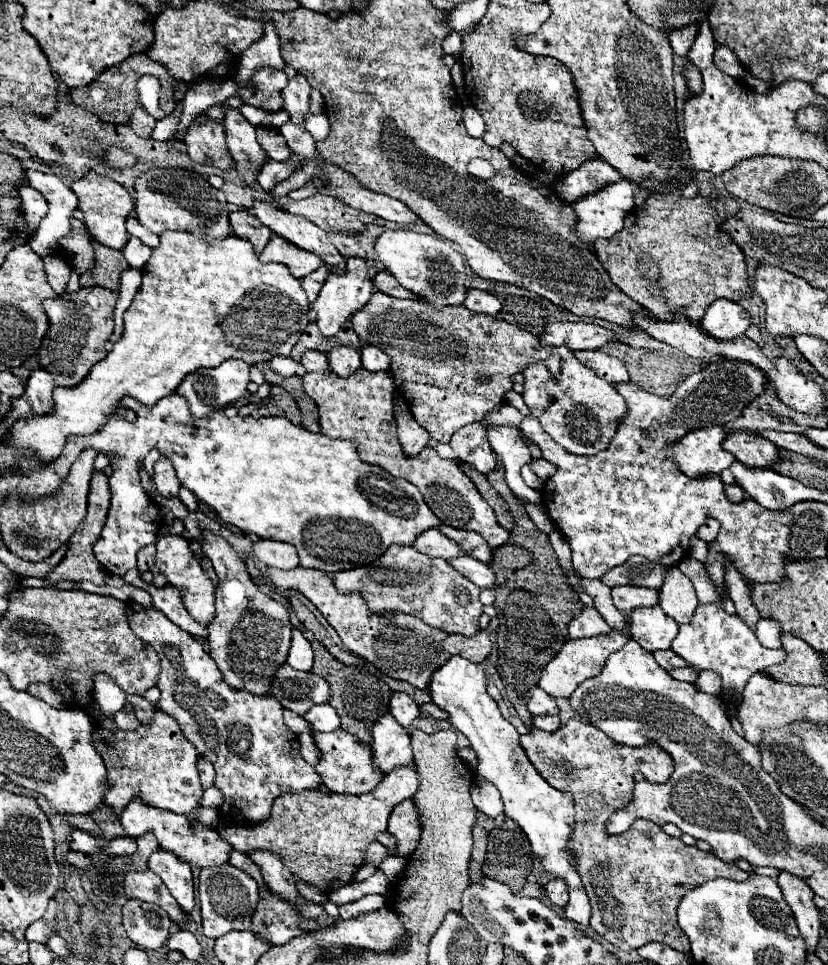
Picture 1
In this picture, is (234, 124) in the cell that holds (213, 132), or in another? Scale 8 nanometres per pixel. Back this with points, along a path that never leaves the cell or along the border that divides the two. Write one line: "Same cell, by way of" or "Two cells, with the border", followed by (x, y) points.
Two cells, with the border (223, 124), (226, 133), (226, 142), (228, 145), (228, 150), (230, 151), (230, 154), (232, 155), (232, 158), (235, 162), (234, 167)

